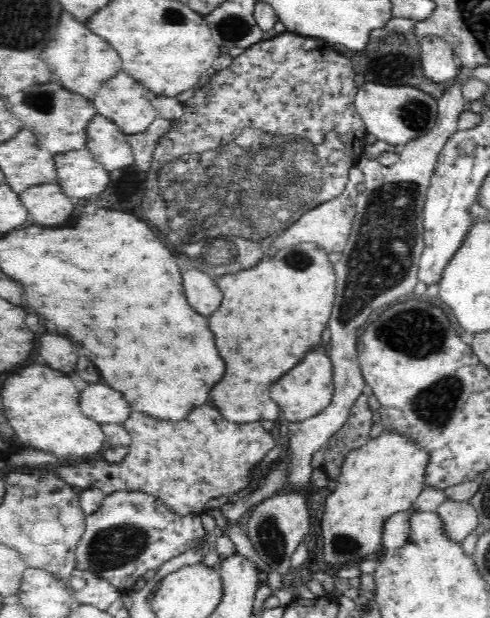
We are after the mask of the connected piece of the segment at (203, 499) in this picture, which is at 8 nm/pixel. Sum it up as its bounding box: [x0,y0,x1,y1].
[38,405,278,516]

